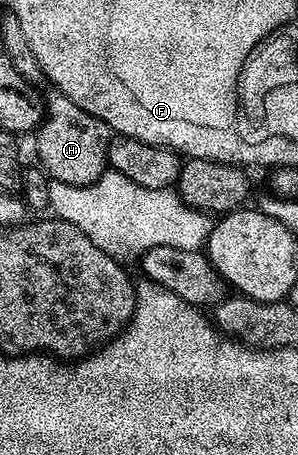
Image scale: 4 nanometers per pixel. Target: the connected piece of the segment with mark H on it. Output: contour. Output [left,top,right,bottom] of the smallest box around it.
[35,94,113,184]

